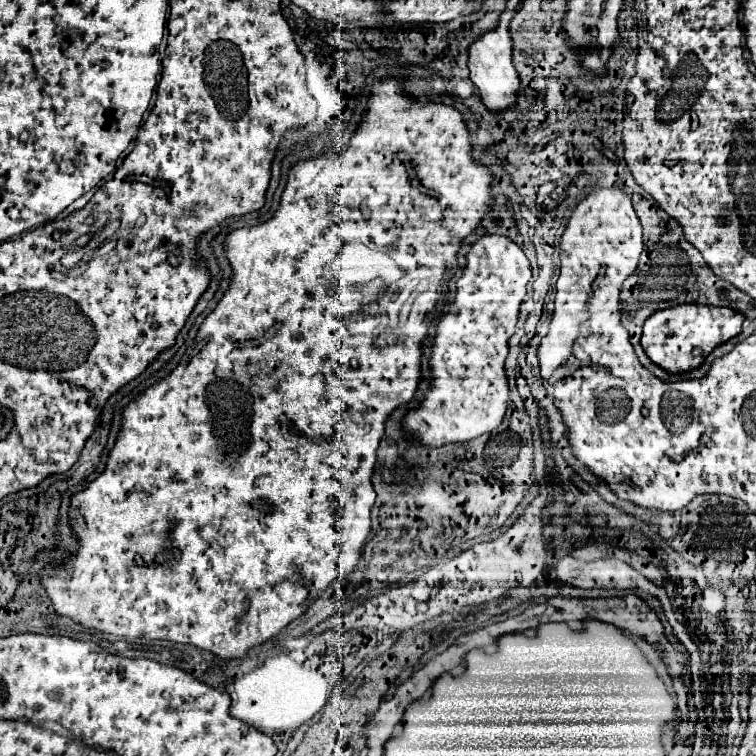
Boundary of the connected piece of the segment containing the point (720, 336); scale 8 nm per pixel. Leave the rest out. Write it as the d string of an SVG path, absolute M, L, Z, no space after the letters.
M681 304L665 310L657 310L651 314L643 324L643 336L641 346L649 354L649 358L665 368L667 372L687 372L691 368L697 368L703 364L703 360L709 356L709 352L727 342L729 338L737 336L741 332L741 326L745 322L745 316L731 308L719 308L719 306L703 306L703 304Z

